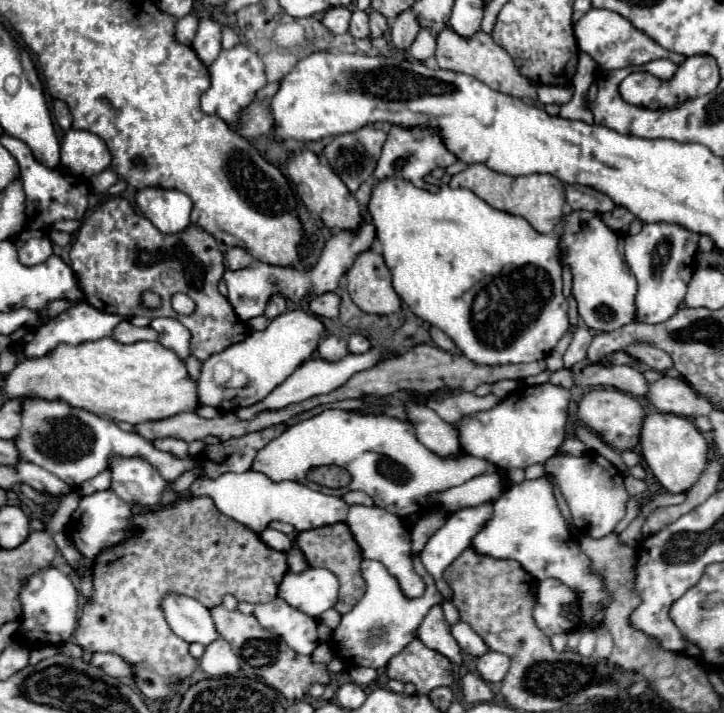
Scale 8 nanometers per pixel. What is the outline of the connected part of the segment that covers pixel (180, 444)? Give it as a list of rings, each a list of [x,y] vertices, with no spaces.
[[[160,438],[160,440],[154,440],[154,446],[158,450],[170,452],[174,456],[186,456],[188,454],[188,444],[184,440],[178,440],[178,438]]]

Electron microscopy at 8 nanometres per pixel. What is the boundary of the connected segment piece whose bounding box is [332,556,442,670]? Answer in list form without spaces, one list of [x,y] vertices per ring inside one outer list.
[[[414,556],[414,570],[424,578],[426,592],[416,600],[408,600],[400,592],[396,578],[388,574],[384,564],[380,564],[378,560],[362,560],[362,578],[366,580],[366,592],[358,600],[358,604],[342,616],[340,626],[332,634],[334,654],[342,662],[346,662],[348,666],[370,666],[378,670],[384,668],[394,654],[404,650],[404,646],[408,646],[416,638],[416,630],[422,618],[432,606],[442,602],[434,578],[424,570],[424,566],[418,560],[420,558]]]

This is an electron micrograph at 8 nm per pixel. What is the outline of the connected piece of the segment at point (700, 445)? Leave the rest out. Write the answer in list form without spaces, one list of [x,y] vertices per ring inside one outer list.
[[[658,412],[646,416],[642,424],[640,446],[648,468],[652,470],[656,480],[672,494],[688,492],[696,484],[708,462],[708,444],[704,436],[696,430],[690,420],[676,414]]]

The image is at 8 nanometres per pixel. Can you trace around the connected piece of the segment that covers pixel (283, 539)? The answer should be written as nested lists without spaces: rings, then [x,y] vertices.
[[[266,528],[260,534],[260,538],[262,538],[262,542],[266,542],[266,546],[270,546],[274,550],[288,552],[292,548],[292,540],[284,532],[278,532],[278,530],[272,530],[272,528]]]

